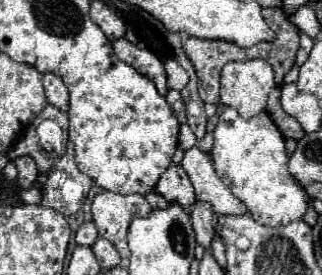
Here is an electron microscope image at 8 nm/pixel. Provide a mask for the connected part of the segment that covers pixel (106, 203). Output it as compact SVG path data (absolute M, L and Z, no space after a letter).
M102 190L92 202L92 220L98 228L98 234L110 240L120 250L122 258L128 258L124 246L126 246L130 222L136 218L134 212L146 212L146 216L150 216L152 212L150 204L142 194L124 196Z

